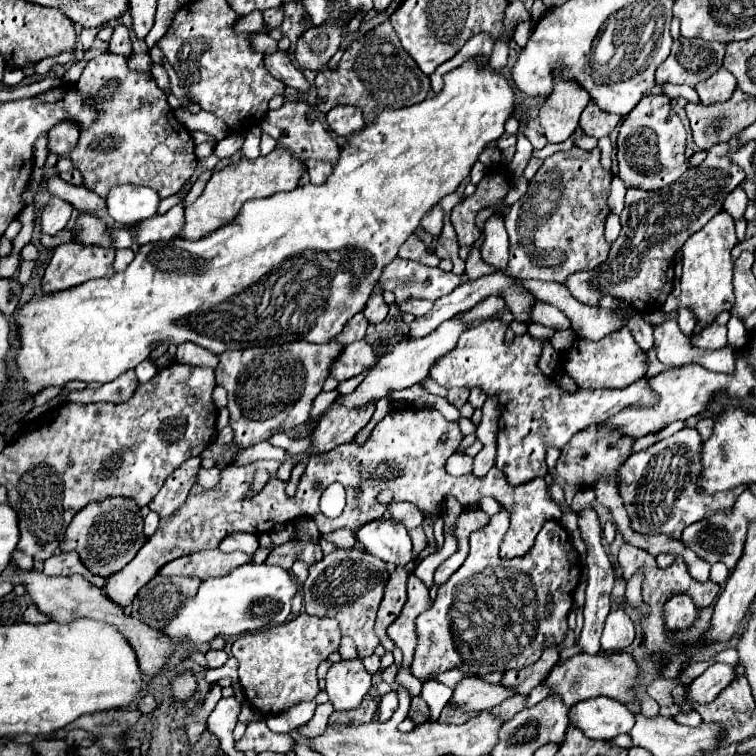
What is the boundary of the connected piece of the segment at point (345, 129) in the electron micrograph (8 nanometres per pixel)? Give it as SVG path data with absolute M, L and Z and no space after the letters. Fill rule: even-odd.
M333 106L327 114L325 114L325 122L329 126L329 130L339 136L339 138L349 138L355 132L361 132L361 128L365 126L363 120L363 112L359 112L359 108L351 108L351 106Z

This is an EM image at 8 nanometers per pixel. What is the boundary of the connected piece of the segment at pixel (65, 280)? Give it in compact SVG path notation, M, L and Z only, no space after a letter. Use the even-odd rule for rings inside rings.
M67 242L61 244L53 250L53 258L45 268L45 276L41 280L41 292L43 294L51 294L51 292L61 292L73 286L79 286L91 278L107 278L113 276L113 258L115 258L115 250L113 248L103 248L103 246L85 246L79 242Z

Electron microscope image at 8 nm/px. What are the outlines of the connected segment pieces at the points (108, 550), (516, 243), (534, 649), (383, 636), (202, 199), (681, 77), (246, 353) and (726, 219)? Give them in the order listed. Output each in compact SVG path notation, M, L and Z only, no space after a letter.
M111 496L107 500L87 504L87 508L83 508L71 520L61 544L61 552L77 552L89 574L105 578L125 568L145 542L147 536L143 532L143 518L135 500L125 496Z
M573 146L567 152L557 152L543 160L537 174L529 180L525 196L519 198L505 214L505 228L509 234L509 262L507 268L503 270L505 274L523 280L533 278L563 284L567 276L581 270L593 270L607 260L609 244L603 238L603 230L605 220L609 216L607 196L611 174L601 168L600 153L598 147L592 151L585 151Z
M506 510L495 514L483 530L469 536L469 556L463 566L439 588L433 606L417 618L419 642L415 648L415 658L411 664L411 674L421 682L429 674L441 674L451 668L459 668L467 674L487 674L487 672L505 672L511 668L523 668L539 660L541 652L551 644L561 644L567 632L567 614L573 606L573 590L581 576L579 554L571 546L569 532L557 522L547 520L543 530L537 534L537 540L527 552L527 556L503 560L499 556L499 544L510 525L510 516Z
M397 568L387 582L387 590L383 596L383 602L379 606L377 612L377 620L375 620L375 634L381 640L381 646L391 652L395 648L395 644L391 644L391 638L387 636L387 628L391 626L391 620L399 618L399 612L403 610L403 604L407 602L407 582L405 582L407 574L403 568Z
M275 148L267 156L259 156L255 160L241 160L237 166L227 166L217 170L207 182L203 194L189 206L185 206L185 228L179 232L181 238L203 238L209 232L219 230L223 224L229 224L235 214L239 214L241 206L251 198L267 198L277 192L287 192L297 188L299 178L305 174L307 166L293 158L285 148Z
M679 36L673 42L669 58L657 68L655 76L659 84L671 82L695 86L713 76L713 72L723 66L723 56L725 44L721 42L705 42L699 38L687 40Z
M287 342L275 346L255 346L245 350L227 350L219 356L215 380L229 392L229 426L235 432L233 448L225 458L217 460L217 466L225 468L237 450L267 440L271 434L295 428L307 422L311 404L321 392L329 366L341 352L341 344L311 344L311 342Z
M723 210L715 214L699 232L683 244L683 276L681 276L681 306L693 308L697 322L711 324L721 310L733 306L733 258L731 250L737 244L735 220Z

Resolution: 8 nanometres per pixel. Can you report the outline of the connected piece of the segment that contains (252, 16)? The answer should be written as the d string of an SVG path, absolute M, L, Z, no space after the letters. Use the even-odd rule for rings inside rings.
M253 11L248 15L242 16L239 18L239 22L233 24L233 30L236 33L251 33L264 28L266 28L266 25L261 11Z

